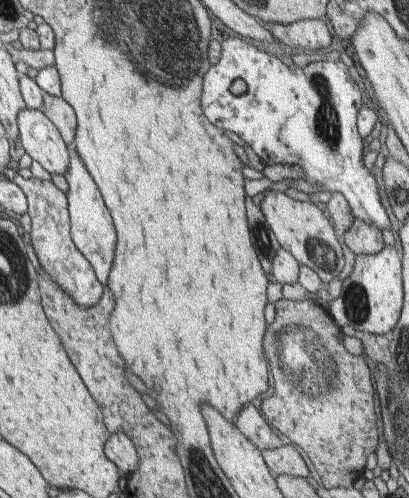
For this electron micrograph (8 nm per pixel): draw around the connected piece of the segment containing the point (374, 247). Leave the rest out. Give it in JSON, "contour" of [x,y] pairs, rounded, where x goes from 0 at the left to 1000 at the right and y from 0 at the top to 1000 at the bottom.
{"contour":[[[870,440],[841,470],[846,494],[870,512],[912,512],[941,496],[936,466],[910,448]]]}

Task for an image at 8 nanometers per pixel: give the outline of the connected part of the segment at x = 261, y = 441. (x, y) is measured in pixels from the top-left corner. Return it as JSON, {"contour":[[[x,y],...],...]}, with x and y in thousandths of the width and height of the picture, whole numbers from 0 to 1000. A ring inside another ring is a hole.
{"contour":[[[601,809],[584,825],[575,853],[616,886],[636,904],[672,902],[692,894],[685,878],[675,873],[667,859],[653,849],[648,837],[636,833],[633,819]]]}

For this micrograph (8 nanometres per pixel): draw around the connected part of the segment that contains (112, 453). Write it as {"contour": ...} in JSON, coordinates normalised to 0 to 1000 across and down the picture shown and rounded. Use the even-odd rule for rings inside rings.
{"contour":[[[303,869],[269,873],[254,904],[271,924],[308,956],[320,954],[340,934],[340,912],[330,892]]]}

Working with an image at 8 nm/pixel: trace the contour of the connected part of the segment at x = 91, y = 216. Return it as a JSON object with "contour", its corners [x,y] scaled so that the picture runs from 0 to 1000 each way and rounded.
{"contour":[[[178,289],[166,293],[169,335],[159,345],[169,369],[164,408],[174,446],[174,476],[191,502],[220,524],[240,562],[259,576],[274,518],[279,518],[279,490],[284,490],[284,466],[274,450],[274,432],[254,410],[252,390],[235,378],[232,361],[215,353],[215,341],[205,337],[205,323],[196,317]]]}

